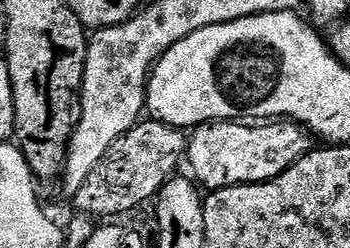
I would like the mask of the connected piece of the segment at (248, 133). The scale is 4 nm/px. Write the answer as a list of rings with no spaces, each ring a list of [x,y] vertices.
[[[215,121],[189,132],[184,159],[190,162],[189,174],[195,184],[212,192],[280,177],[311,150],[310,142],[306,128],[293,121]]]

